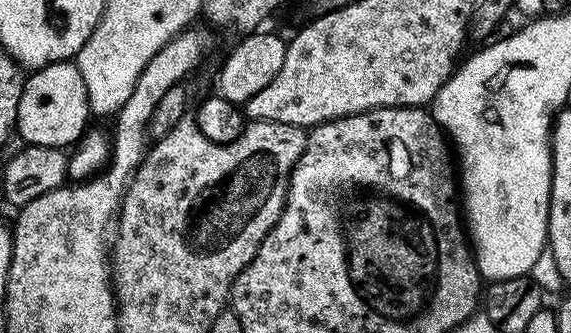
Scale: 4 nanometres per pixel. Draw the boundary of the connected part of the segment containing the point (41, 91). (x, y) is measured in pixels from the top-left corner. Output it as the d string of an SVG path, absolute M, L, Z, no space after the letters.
M75 61L49 62L47 66L33 69L25 77L22 100L18 100L16 130L27 145L71 147L80 141L81 134L89 125L88 118L90 119L90 111L88 97L86 96L86 84L82 84L82 72L78 72Z

